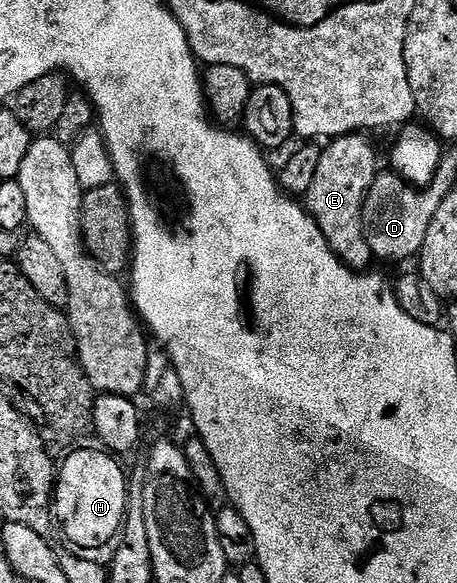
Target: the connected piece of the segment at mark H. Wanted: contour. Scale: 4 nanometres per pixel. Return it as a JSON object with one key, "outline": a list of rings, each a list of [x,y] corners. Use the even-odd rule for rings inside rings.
{"outline":[[[74,448],[65,466],[59,469],[59,497],[65,502],[59,513],[59,529],[69,537],[109,537],[120,534],[125,524],[127,488],[125,473],[116,456],[108,451],[92,453],[89,449]]]}

